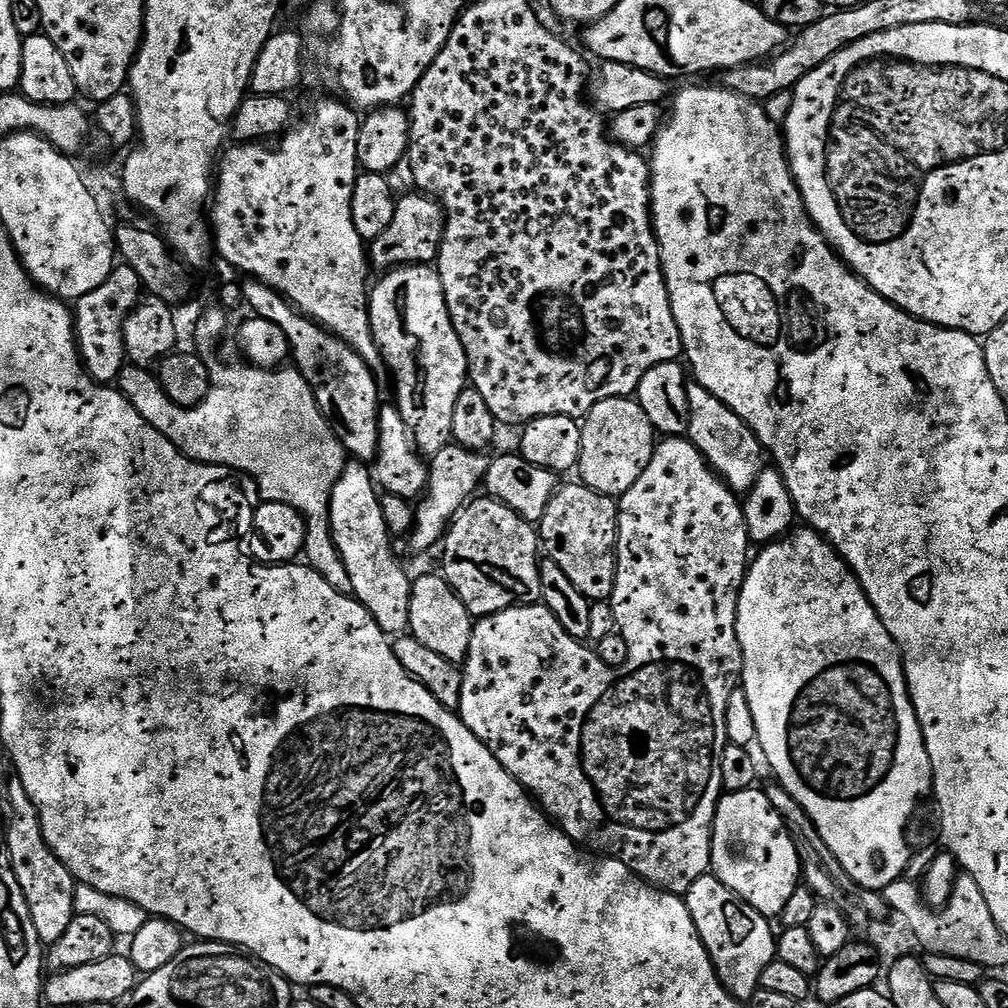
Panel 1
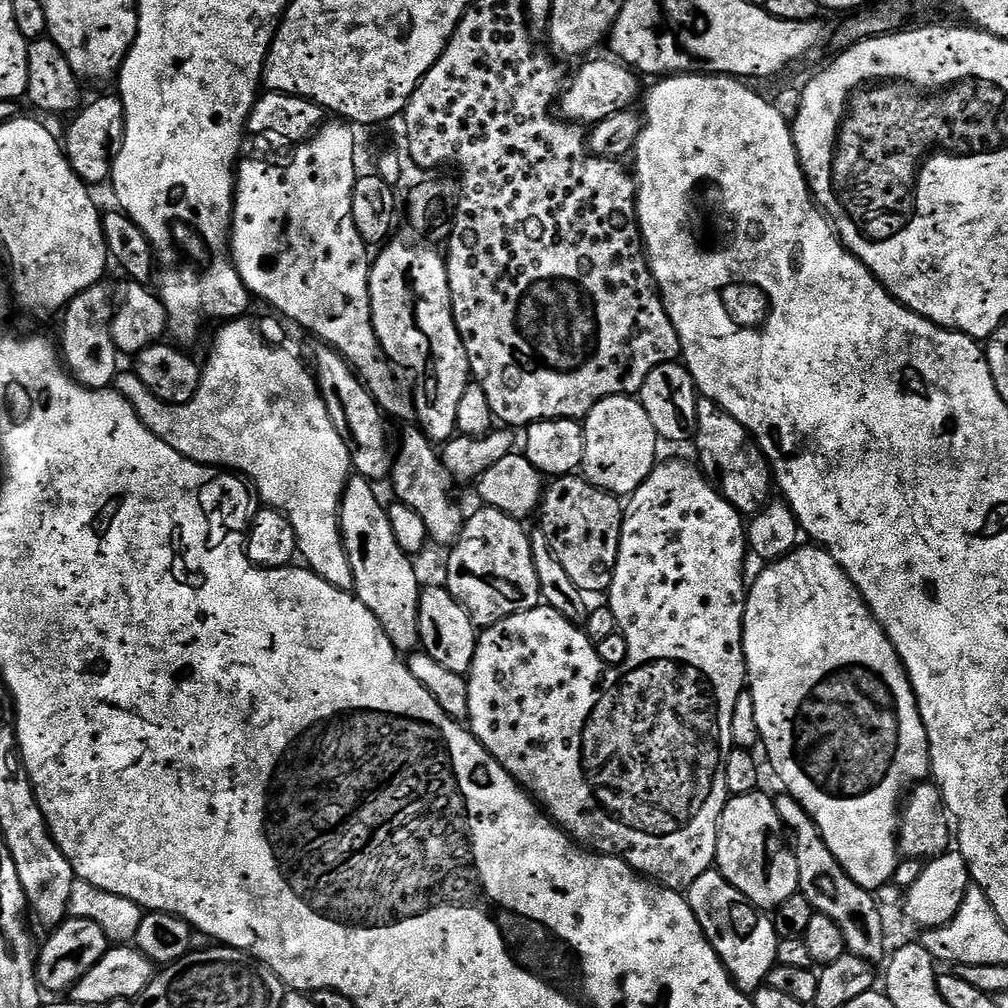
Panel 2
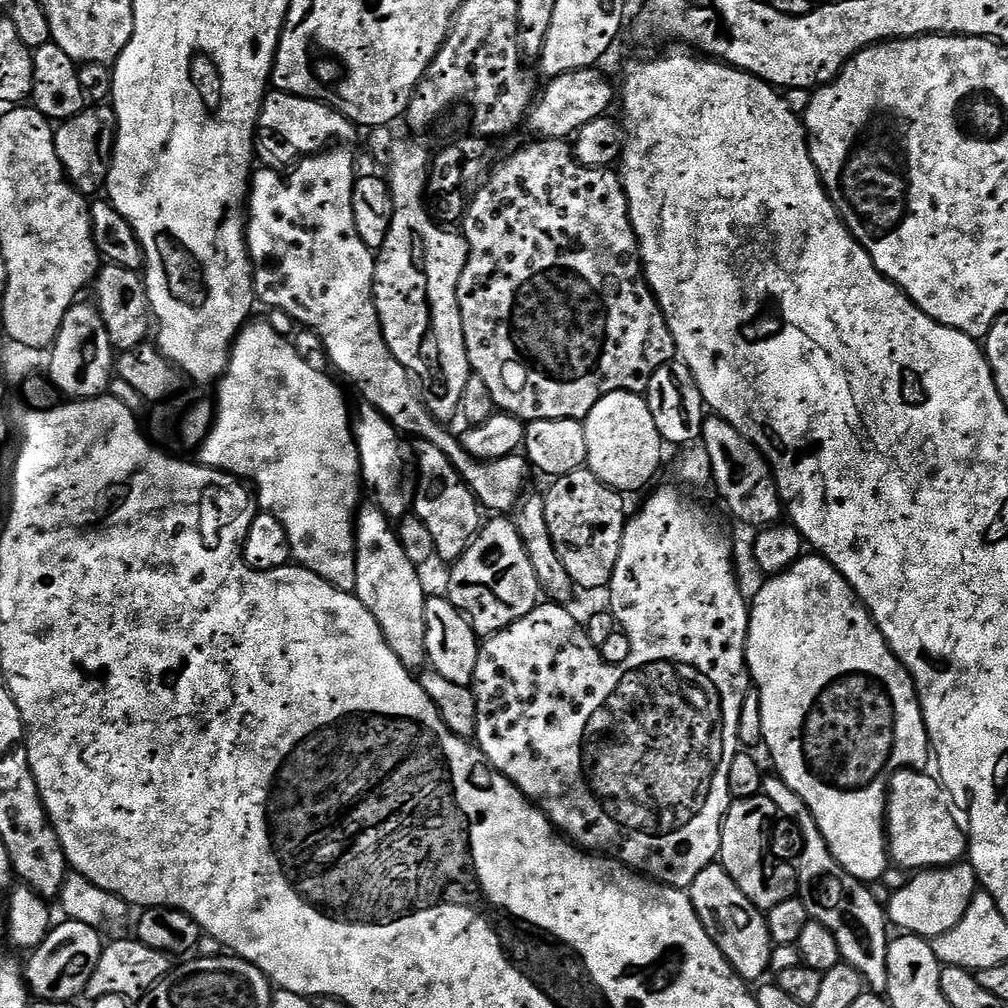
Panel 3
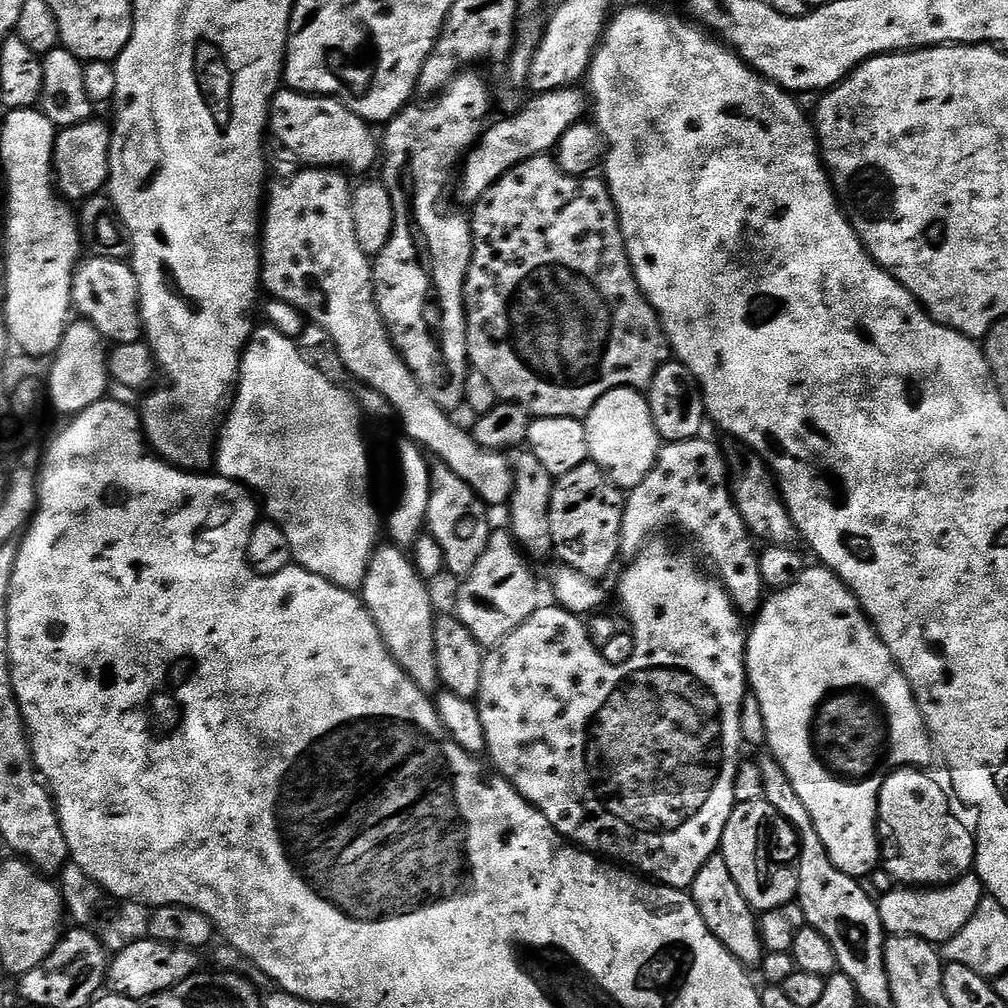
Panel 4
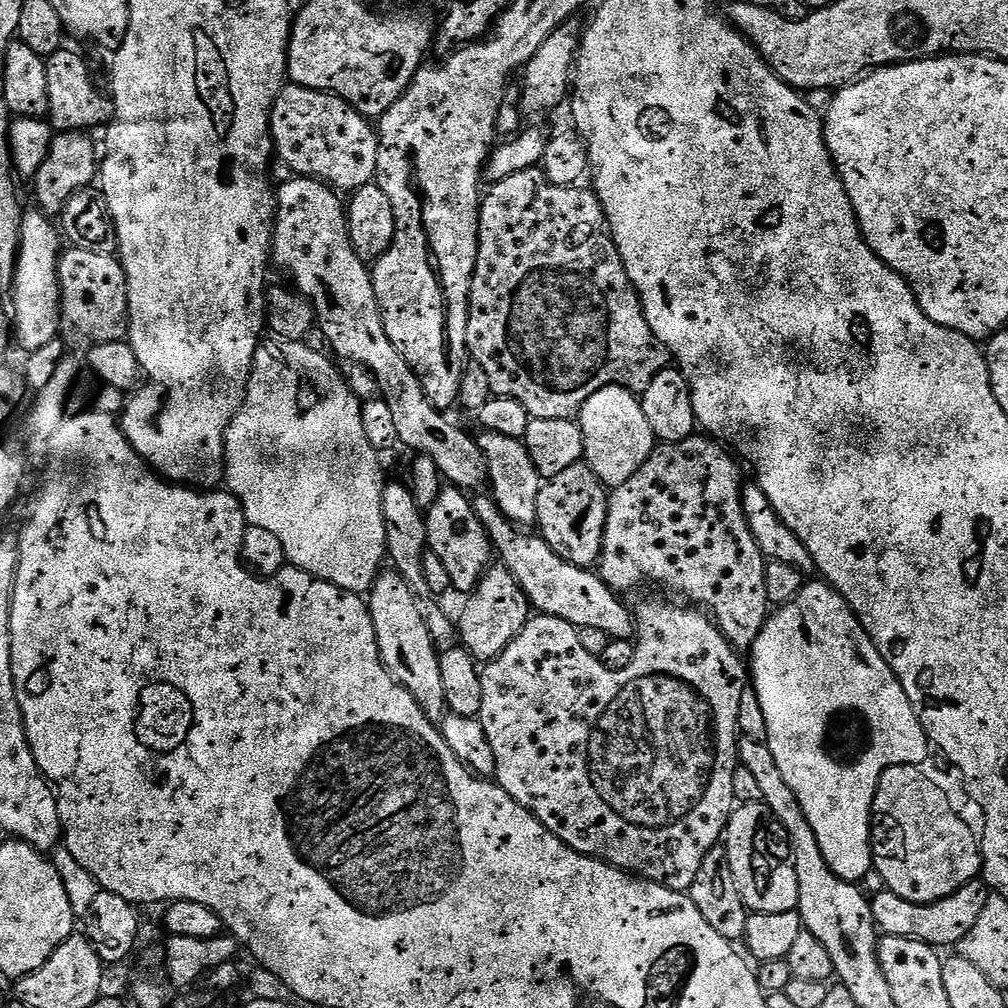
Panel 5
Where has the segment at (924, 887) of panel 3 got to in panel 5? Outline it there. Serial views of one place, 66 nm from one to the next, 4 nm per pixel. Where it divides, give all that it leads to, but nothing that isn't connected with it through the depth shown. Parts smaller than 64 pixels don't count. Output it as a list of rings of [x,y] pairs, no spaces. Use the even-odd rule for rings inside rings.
[[[979,879],[971,880],[953,896],[930,904],[914,904],[898,898],[893,892],[880,892],[870,902],[877,927],[887,936],[910,937],[924,944],[931,944],[935,948],[951,947],[962,938],[966,938],[974,922],[978,922],[978,914],[982,914],[982,906],[986,906],[990,895],[989,889]]]

